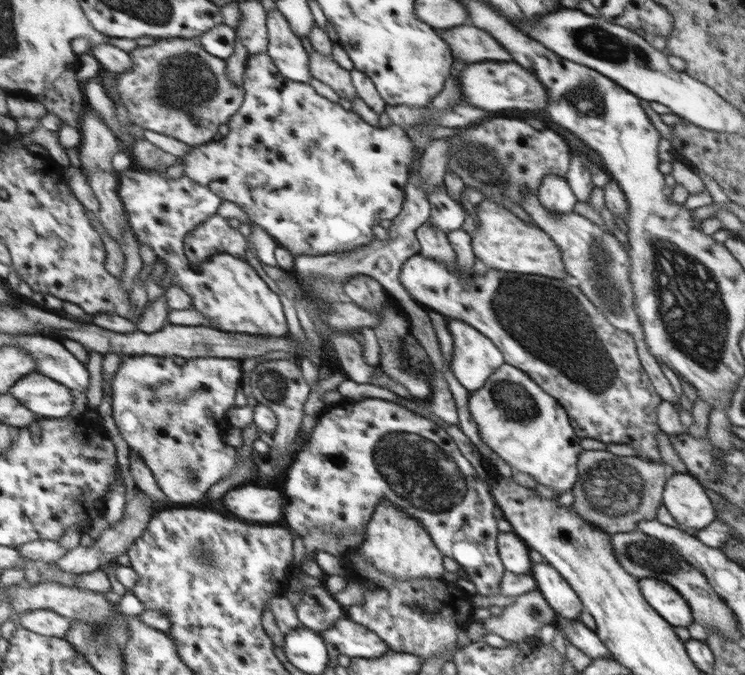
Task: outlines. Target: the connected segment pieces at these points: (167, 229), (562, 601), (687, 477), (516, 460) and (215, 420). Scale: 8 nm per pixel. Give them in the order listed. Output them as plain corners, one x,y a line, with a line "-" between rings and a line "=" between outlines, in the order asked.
132,167
118,175
121,197
125,201
133,231
142,243
149,244
166,262
168,271
171,271
168,273
174,273
171,286
181,286
188,291
195,300
193,307
206,313
214,328
264,337
284,337
289,334
290,326
282,298
258,274
260,268
248,259
228,252
196,265
186,252
188,234
217,215
225,203
224,198
186,174
174,178
166,170
150,171
=
547,562
534,563
532,576
535,578
537,590
559,617
578,619
584,605
569,581
553,565
=
688,472
670,474
663,487
662,502
678,524
697,531
717,517
704,488
=
501,364
485,387
470,394
467,406
480,438
513,471
530,474
538,484
559,493
571,490
578,480
578,456
584,452
580,436
561,403
528,373
514,365
=
126,355
124,356
124,363
118,375
115,378
114,384
114,408
115,419
118,423
118,428
124,436
124,440
130,445
130,452
134,455
140,455
146,465
148,465
154,472
158,479
162,490
170,497
174,504
184,502
184,504
194,504
200,502
204,498
208,498
210,492
218,486
218,484
231,476
237,470
238,459
240,459
240,452
234,446
226,444
226,420
221,420
221,415
227,412
232,407
236,407
236,394
238,388
243,386
244,370
242,368
242,361
239,359
217,358
209,357
208,359
190,359
182,366
176,364
172,357
152,356
152,355

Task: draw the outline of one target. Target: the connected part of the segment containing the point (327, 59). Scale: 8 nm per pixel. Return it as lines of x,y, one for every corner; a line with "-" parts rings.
316,49
311,56
311,67
315,78
330,85
339,98
353,102
357,93
350,79
350,71
340,67
332,58
332,54
328,56

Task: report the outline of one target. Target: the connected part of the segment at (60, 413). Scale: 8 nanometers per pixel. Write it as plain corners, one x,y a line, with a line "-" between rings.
34,373
30,376
26,376
25,379
20,380
14,387
13,394
14,397
21,400
22,404
26,404
30,410
34,411
39,418
42,419
65,419
70,417
72,412
74,412
74,394
72,394
72,389
68,386
52,380
51,377
42,376
42,374

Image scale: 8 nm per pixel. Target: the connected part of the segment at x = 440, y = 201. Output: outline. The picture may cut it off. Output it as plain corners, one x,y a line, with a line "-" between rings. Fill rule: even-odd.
444,184
432,194
428,194
427,199
432,205
428,220
432,226
445,233
462,228
466,218
464,210
446,194

